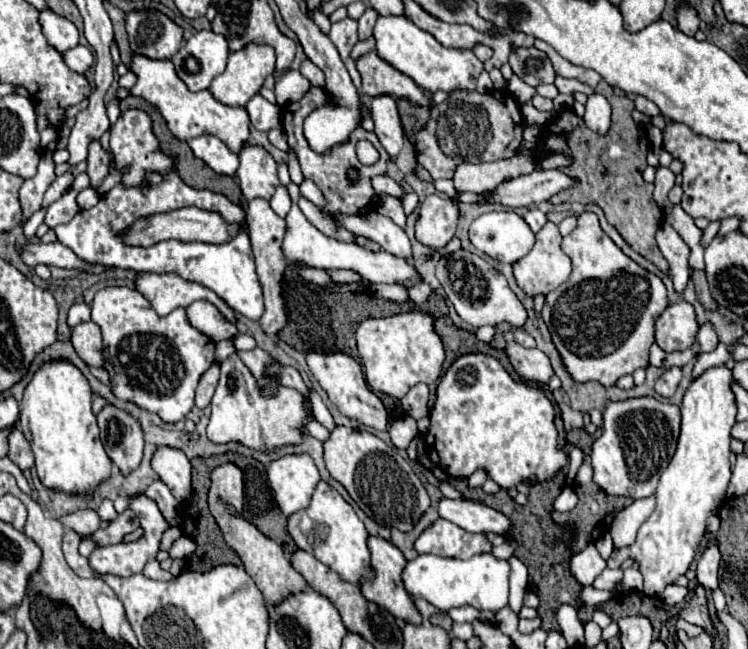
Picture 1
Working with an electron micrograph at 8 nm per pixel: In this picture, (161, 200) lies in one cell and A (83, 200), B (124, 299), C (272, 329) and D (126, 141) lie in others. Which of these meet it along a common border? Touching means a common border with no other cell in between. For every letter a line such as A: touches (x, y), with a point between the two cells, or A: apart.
A: touches (93, 206)
B: apart
C: touches (257, 273)
D: touches (157, 173)

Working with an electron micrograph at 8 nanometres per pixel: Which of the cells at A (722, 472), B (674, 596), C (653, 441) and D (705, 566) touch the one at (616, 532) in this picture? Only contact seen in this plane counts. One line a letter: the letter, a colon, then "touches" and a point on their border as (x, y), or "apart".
A: touches (639, 526)
B: apart
C: touches (644, 497)
D: apart

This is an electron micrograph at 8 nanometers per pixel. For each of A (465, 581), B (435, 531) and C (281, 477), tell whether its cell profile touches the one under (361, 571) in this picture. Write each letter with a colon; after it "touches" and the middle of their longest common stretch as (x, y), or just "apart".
A: apart
B: apart
C: touches (309, 502)

